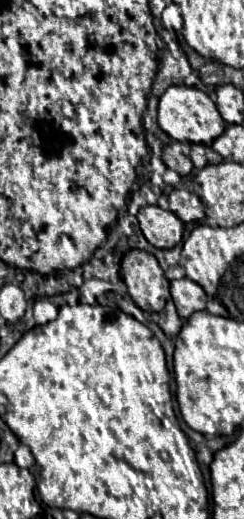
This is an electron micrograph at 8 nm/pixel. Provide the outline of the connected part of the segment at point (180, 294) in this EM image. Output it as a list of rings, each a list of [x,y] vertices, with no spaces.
[[[189,278],[171,282],[171,298],[183,320],[187,320],[191,314],[199,310],[205,310],[205,302],[207,302],[203,288]]]

